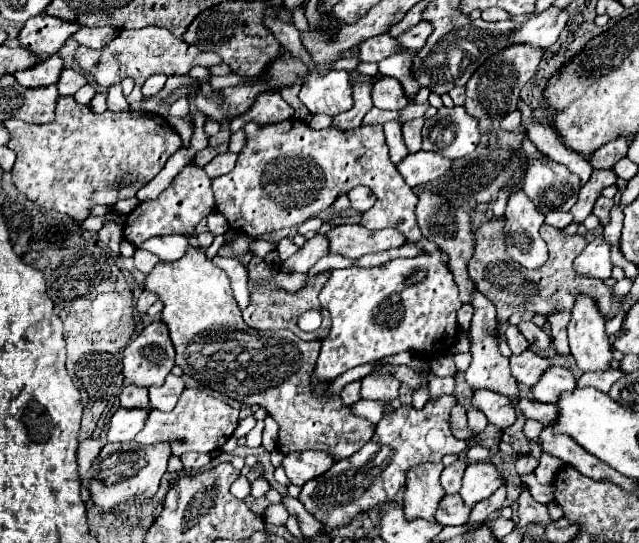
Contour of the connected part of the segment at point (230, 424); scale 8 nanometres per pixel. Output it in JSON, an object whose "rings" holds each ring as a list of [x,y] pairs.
{"rings":[[[186,388],[174,410],[162,412],[162,410],[150,408],[146,426],[140,434],[136,434],[136,442],[142,446],[150,446],[156,442],[168,442],[174,456],[182,456],[184,452],[190,452],[190,450],[212,452],[212,450],[218,450],[232,436],[236,426],[238,426],[236,408],[228,406],[226,402],[222,402],[206,392]]]}

